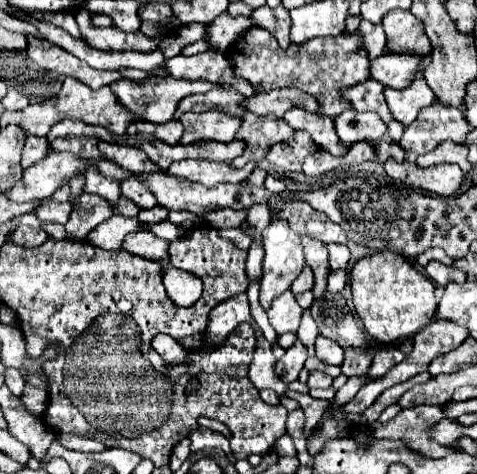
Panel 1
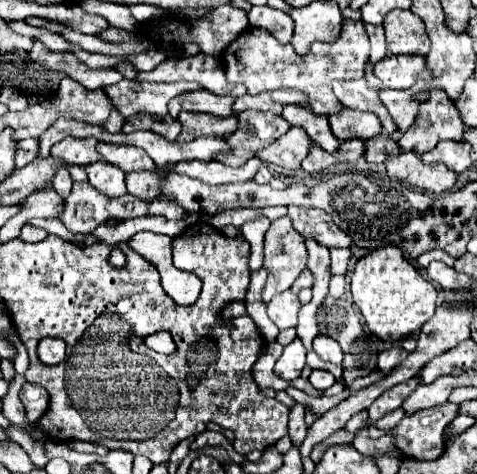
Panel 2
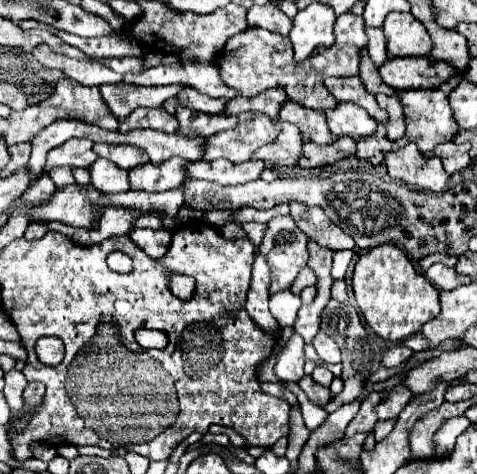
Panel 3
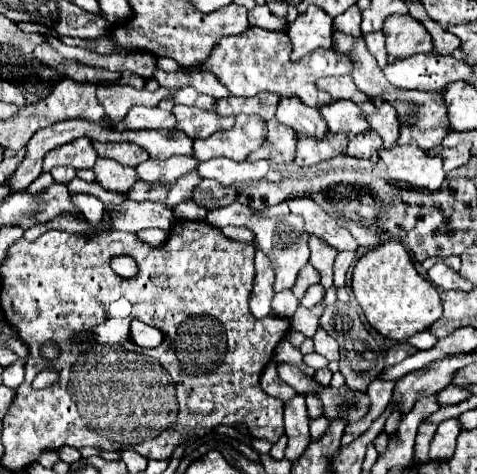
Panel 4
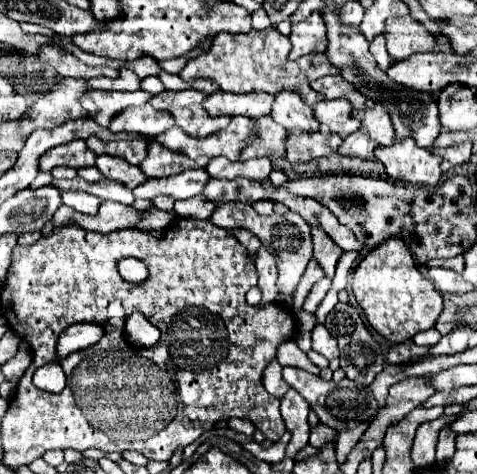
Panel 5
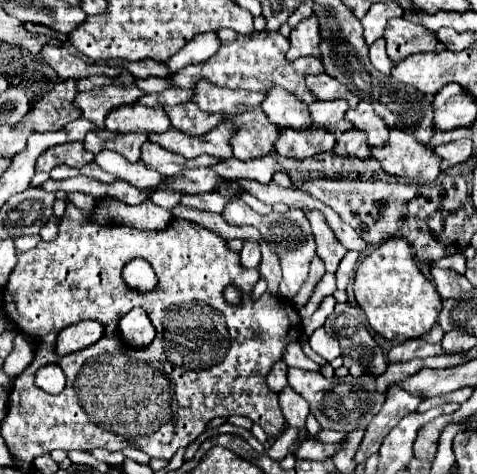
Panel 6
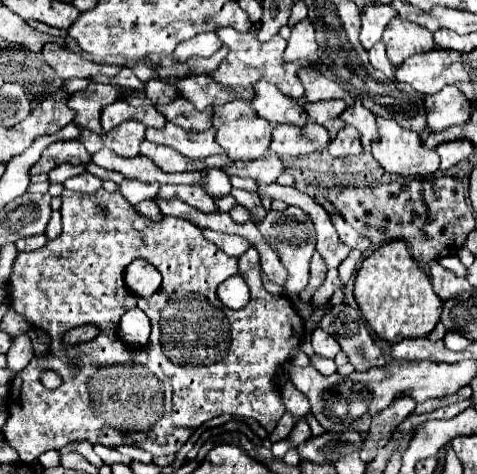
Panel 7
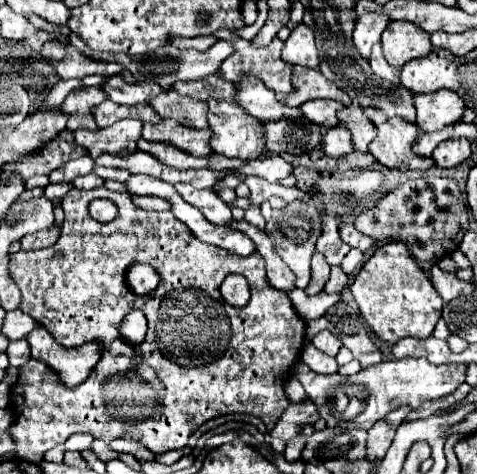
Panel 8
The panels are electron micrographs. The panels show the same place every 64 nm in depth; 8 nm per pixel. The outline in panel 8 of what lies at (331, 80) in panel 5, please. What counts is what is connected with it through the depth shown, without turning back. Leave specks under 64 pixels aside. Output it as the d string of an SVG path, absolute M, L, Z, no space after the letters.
M294 66L292 72L292 84L296 86L296 92L282 96L280 100L288 106L300 106L308 100L316 100L316 98L330 98L330 100L338 100L342 104L350 104L350 98L344 90L340 90L334 82L330 82L326 76L322 76L320 70L312 70L312 68L304 68L304 66Z

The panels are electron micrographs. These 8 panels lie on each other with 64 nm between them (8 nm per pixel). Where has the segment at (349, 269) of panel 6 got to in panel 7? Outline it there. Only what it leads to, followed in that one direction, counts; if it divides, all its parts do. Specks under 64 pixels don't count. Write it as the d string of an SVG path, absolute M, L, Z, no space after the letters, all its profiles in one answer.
M350 250L350 254L346 256L346 260L338 266L339 277L343 285L348 284L350 278L356 274L356 268L358 268L360 260L362 260L362 252Z

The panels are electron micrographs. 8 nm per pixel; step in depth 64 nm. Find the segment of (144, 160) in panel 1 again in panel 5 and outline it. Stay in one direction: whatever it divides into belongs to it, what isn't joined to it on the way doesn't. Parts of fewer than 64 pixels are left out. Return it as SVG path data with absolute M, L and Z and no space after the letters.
M90 136L86 140L88 148L94 150L98 156L100 154L110 154L110 156L118 156L134 166L138 166L146 154L148 154L148 144L146 140L138 138L138 140L112 140L112 142L102 142L100 138L96 136Z

